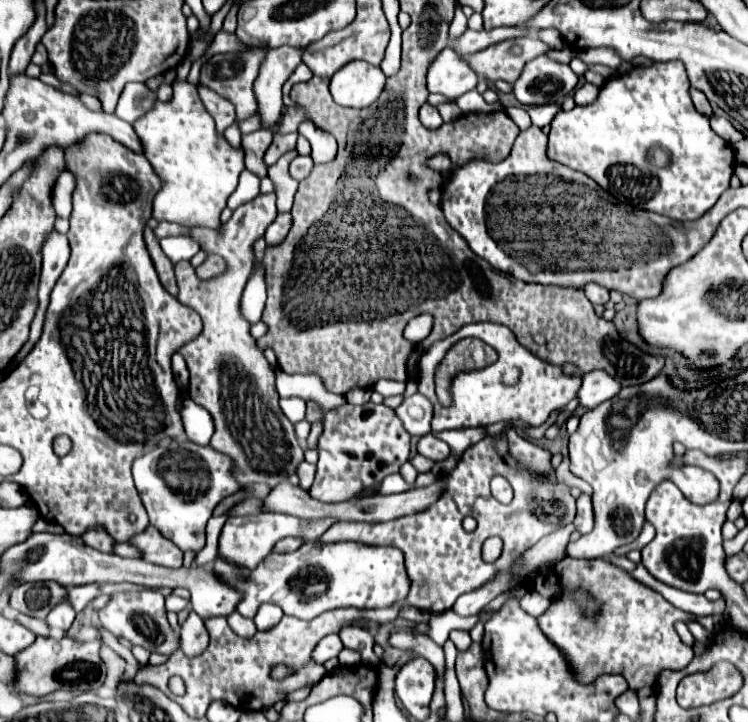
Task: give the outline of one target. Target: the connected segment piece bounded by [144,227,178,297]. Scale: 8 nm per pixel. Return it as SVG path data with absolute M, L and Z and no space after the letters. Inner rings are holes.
M148 227L144 231L144 239L146 239L146 245L148 245L148 251L150 251L150 257L154 261L154 267L158 271L158 277L164 285L164 289L170 293L170 295L178 295L178 287L176 287L176 279L174 279L174 265L172 261L162 253L160 249L160 243L158 243L158 237L154 235L154 231Z

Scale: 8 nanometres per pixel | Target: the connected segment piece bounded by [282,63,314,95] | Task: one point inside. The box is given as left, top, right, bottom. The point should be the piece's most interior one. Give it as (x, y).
(302, 73)

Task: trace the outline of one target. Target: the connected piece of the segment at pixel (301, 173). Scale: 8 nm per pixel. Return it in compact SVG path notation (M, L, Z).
M298 155L298 157L292 161L292 165L290 165L290 173L292 173L292 177L296 177L296 179L304 179L304 177L308 177L308 173L312 171L312 167L314 167L314 163L312 163L310 157Z

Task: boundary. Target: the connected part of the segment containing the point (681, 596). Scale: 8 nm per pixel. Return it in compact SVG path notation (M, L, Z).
M642 565L636 567L634 571L634 577L648 585L650 589L658 591L660 595L664 595L672 605L676 605L678 609L684 609L684 611L690 611L690 613L696 613L696 615L714 615L714 613L722 613L724 611L724 601L718 599L718 601L708 601L704 595L696 595L696 593L684 593L684 591L678 591L675 587L668 587L660 581L656 581Z

